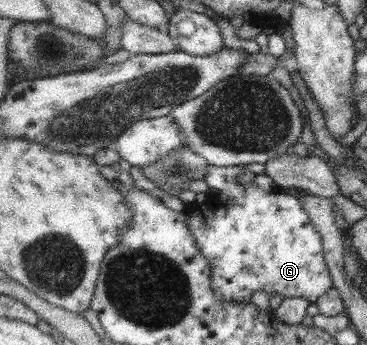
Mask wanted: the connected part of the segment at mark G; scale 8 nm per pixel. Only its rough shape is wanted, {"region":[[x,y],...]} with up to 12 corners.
{"region":[[241,186],[186,204],[221,301],[316,303],[334,287],[294,191]]}

